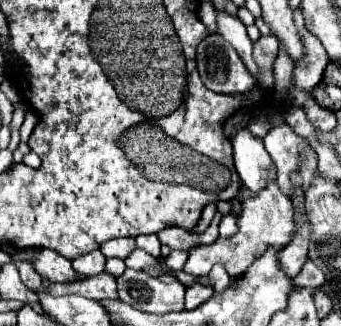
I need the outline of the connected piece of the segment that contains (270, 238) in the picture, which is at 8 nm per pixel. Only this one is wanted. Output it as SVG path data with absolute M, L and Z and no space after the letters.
M271 183L269 187L265 187L265 191L257 193L253 199L243 201L243 209L241 215L237 219L239 231L227 239L219 237L215 243L211 245L199 245L197 249L191 249L189 259L183 267L185 273L189 275L197 275L197 277L205 277L211 267L215 263L221 263L229 277L241 277L247 267L261 257L267 249L283 249L283 245L287 245L287 241L291 241L291 237L295 235L295 221L293 221L293 203L281 193L281 189L277 187L277 183Z

